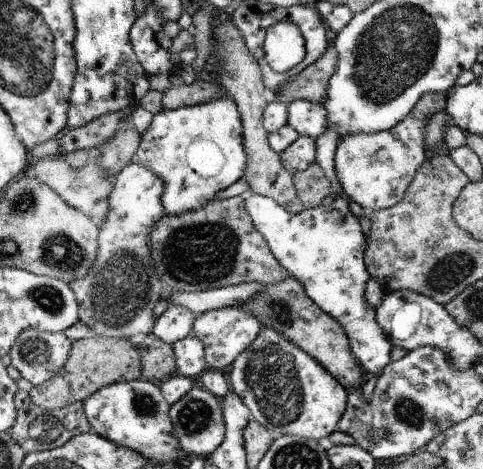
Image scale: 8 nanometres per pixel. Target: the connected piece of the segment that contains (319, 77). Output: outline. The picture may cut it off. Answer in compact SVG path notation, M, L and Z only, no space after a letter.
M328 46L326 52L311 67L307 67L293 79L289 86L284 86L276 92L280 103L292 103L294 100L308 100L322 103L327 100L330 79L338 67L339 52L334 46Z

